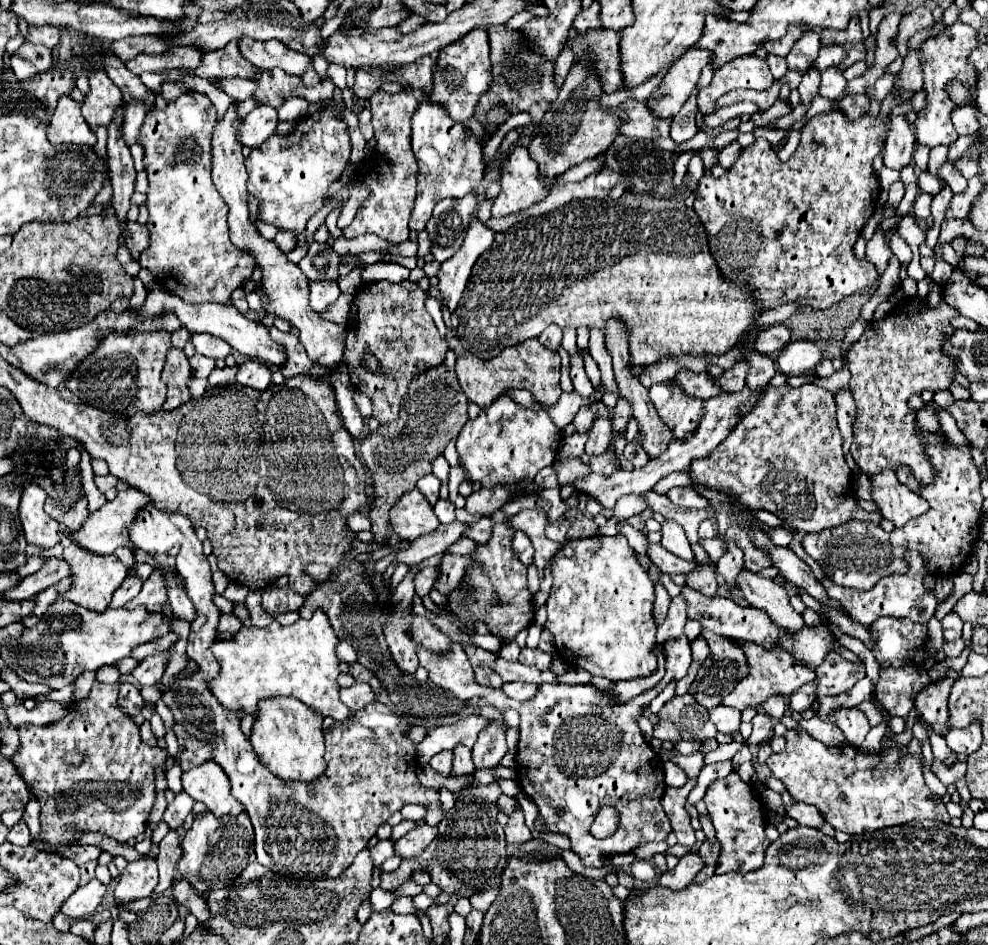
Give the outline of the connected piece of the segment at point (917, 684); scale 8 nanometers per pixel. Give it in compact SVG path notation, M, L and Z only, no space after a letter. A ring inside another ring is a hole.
M904 663L904 667L889 667L880 670L876 683L876 701L890 713L898 717L908 717L914 709L914 699L924 687L932 683L924 669L914 663Z

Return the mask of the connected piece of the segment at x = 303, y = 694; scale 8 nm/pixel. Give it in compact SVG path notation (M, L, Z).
M314 611L312 619L298 619L294 625L280 625L274 621L268 627L242 627L234 637L230 639L218 639L212 645L212 653L220 665L220 673L208 683L208 689L212 695L222 703L224 709L234 711L238 719L244 715L256 717L258 713L258 701L264 701L268 697L294 697L320 713L322 717L332 717L334 721L346 721L350 719L352 711L338 699L338 657L336 657L336 643L338 637L334 635L328 617L324 611Z

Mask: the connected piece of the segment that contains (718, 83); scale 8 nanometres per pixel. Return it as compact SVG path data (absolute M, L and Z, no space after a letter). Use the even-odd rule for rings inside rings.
M756 55L738 57L716 70L708 87L698 93L698 109L704 115L716 113L717 99L732 89L768 89L774 77L764 59Z

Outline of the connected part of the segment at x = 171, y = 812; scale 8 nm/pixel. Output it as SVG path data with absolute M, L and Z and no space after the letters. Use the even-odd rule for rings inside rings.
M184 791L178 793L176 799L168 805L168 809L164 813L164 823L168 825L168 829L172 829L172 831L180 829L182 823L184 823L184 819L192 811L192 807L194 807L194 799L190 795L186 795Z

